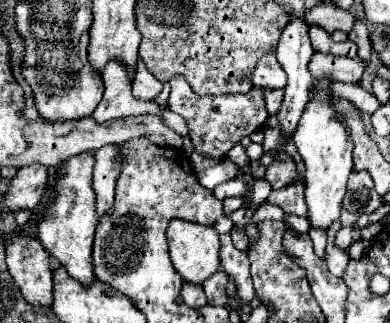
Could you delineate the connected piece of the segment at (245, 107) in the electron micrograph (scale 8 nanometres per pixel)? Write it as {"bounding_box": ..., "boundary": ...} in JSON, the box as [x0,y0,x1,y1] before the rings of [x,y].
{"bounding_box":[168,78,268,158],"boundary":[[[172,78],[170,84],[172,84],[172,92],[168,98],[168,108],[186,120],[194,150],[204,156],[224,158],[234,148],[234,144],[238,144],[244,136],[250,136],[252,132],[260,130],[268,118],[262,88],[252,88],[246,94],[198,96],[184,82],[184,78]]]}

